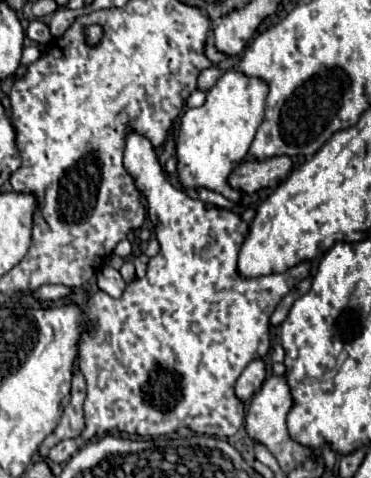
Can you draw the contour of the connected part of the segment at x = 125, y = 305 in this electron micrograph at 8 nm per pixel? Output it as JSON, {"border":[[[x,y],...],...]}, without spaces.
{"border":[[[129,132],[123,164],[147,198],[147,212],[155,224],[161,252],[149,260],[145,278],[127,284],[123,298],[115,300],[99,290],[87,302],[85,312],[93,328],[79,342],[79,370],[87,382],[87,428],[83,438],[117,432],[163,436],[181,426],[217,438],[233,436],[245,418],[245,404],[235,396],[235,380],[251,360],[269,352],[269,318],[283,296],[297,284],[289,272],[301,272],[301,278],[305,278],[311,262],[299,262],[281,274],[243,278],[237,270],[237,256],[249,234],[249,224],[237,212],[205,206],[201,200],[173,188],[163,176],[151,142],[141,134]]]}

